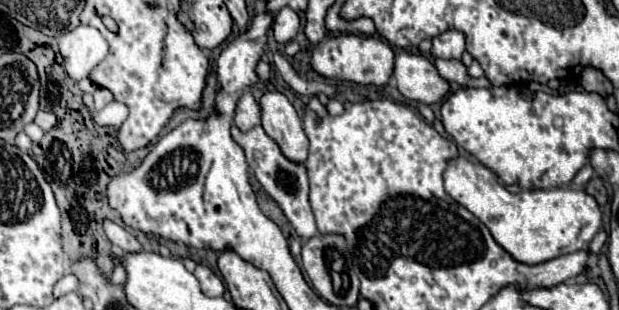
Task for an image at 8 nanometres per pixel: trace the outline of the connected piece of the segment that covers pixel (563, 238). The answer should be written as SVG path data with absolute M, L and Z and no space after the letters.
M460 154L448 160L444 188L452 200L468 208L490 230L494 240L522 264L542 264L556 256L584 250L602 224L596 200L584 190L562 186L510 194L504 184L500 184L500 178L470 154Z

